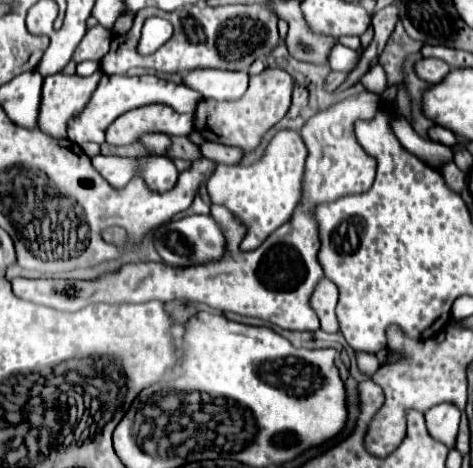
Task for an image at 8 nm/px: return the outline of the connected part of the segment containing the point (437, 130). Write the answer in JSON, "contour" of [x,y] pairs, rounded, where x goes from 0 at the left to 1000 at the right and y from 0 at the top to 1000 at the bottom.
{"contour":[[[915,267],[915,271],[903,280],[903,288],[907,288],[907,297],[915,297],[915,301],[924,301],[924,306],[941,306],[941,310],[962,310],[962,306],[966,306],[962,284],[953,284],[949,276],[928,271],[928,267]]]}

